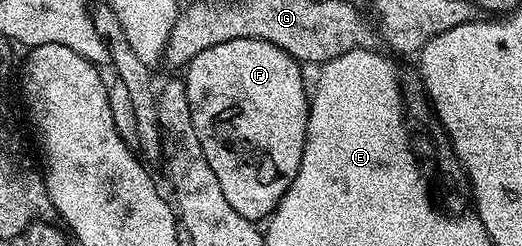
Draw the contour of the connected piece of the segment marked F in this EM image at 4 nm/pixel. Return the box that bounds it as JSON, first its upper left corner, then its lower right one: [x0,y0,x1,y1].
[182,39,310,223]

